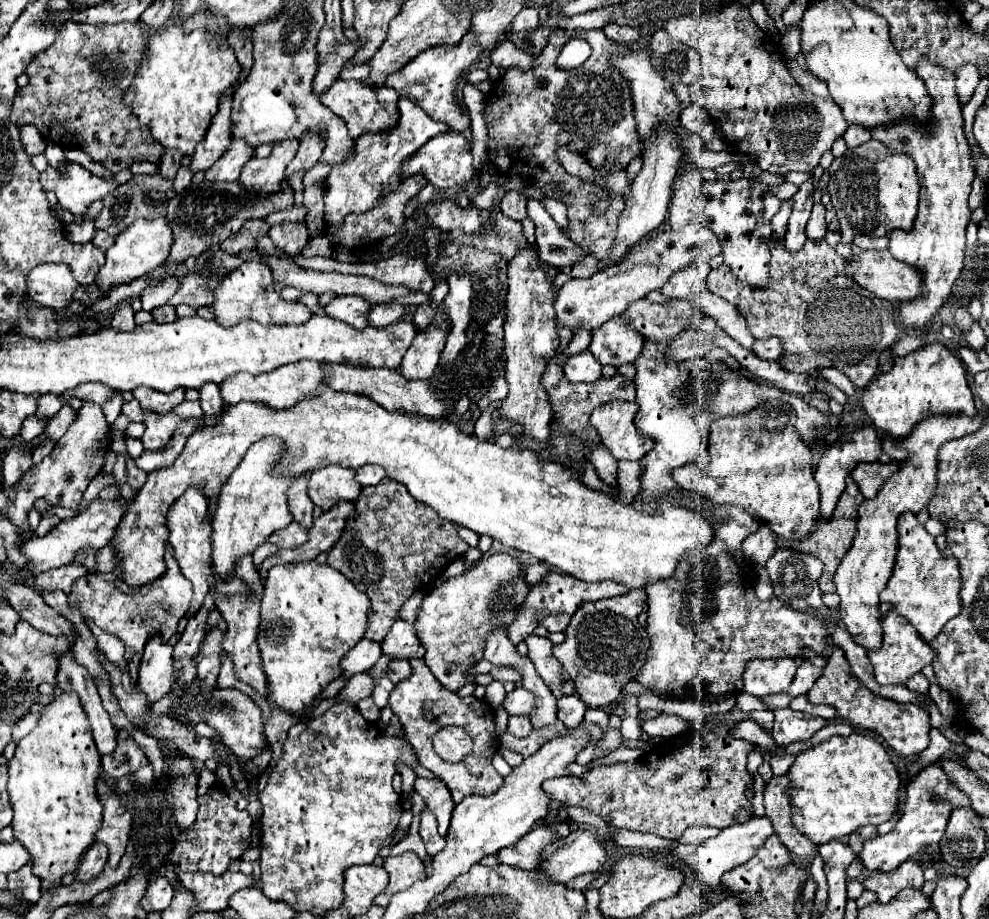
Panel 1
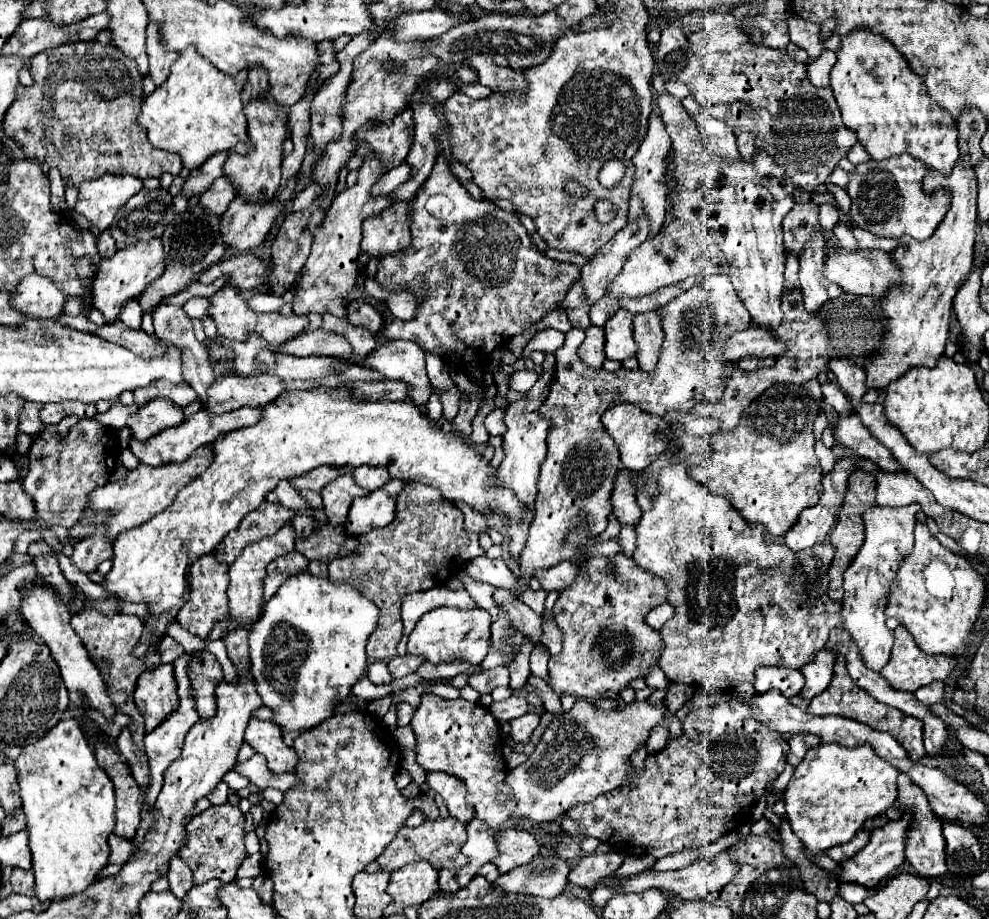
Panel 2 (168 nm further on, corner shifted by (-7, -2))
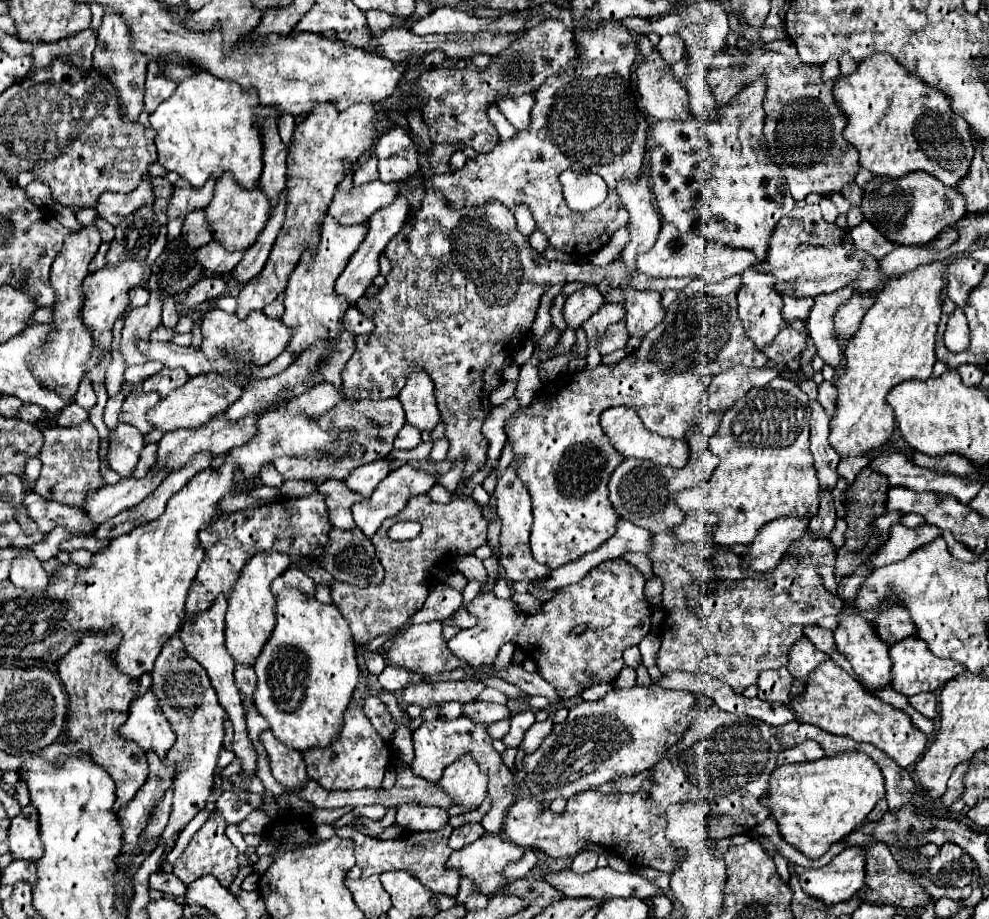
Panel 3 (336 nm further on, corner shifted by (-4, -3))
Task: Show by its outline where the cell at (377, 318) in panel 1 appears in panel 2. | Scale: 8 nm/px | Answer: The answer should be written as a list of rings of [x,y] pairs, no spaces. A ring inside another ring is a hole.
[[[361,299],[351,301],[351,305],[347,305],[347,319],[353,325],[369,329],[371,333],[379,333],[383,329],[383,315],[381,315],[381,311],[375,305],[365,303]]]

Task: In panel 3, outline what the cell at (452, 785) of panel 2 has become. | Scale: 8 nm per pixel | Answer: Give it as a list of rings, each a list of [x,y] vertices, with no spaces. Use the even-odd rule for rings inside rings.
[[[464,754],[444,770],[438,786],[448,792],[460,806],[480,806],[486,798],[488,776],[476,766],[470,754]]]

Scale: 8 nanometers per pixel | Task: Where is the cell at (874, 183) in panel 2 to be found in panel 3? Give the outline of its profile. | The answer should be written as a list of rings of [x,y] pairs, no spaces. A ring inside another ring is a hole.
[[[912,172],[904,178],[880,178],[868,182],[864,190],[864,218],[872,222],[890,242],[900,246],[918,246],[934,240],[944,228],[954,226],[966,216],[966,200],[954,188],[936,182],[924,172]]]

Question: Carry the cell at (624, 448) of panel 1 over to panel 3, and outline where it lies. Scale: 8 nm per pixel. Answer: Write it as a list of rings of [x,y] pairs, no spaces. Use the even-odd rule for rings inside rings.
[[[626,406],[618,408],[608,408],[600,416],[602,430],[608,434],[612,446],[624,456],[624,458],[642,458],[642,460],[652,460],[656,464],[670,464],[674,468],[682,468],[688,462],[688,444],[684,440],[674,440],[674,438],[664,438],[652,430],[648,430],[640,416]]]

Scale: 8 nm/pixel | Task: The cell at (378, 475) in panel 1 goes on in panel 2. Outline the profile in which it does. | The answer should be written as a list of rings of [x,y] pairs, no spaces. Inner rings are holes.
[[[359,467],[353,469],[353,479],[357,481],[359,487],[365,487],[367,491],[375,491],[389,481],[389,473],[383,467]]]

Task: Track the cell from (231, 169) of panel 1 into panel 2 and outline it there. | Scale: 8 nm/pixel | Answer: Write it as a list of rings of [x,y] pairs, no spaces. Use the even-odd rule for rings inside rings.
[[[223,175],[223,177],[215,179],[213,185],[201,195],[201,203],[207,211],[221,215],[229,207],[229,203],[233,201],[235,195],[237,195],[235,185],[231,185],[231,179],[227,179]]]

